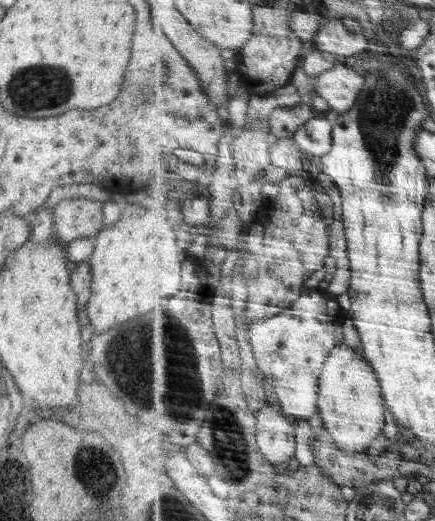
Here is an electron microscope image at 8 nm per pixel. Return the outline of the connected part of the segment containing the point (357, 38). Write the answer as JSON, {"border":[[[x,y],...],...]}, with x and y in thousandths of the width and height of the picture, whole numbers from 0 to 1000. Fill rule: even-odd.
{"border":[[[791,36],[752,38],[720,79],[733,98],[775,104],[779,109],[816,107],[848,92],[848,75],[830,61],[811,61]]]}

